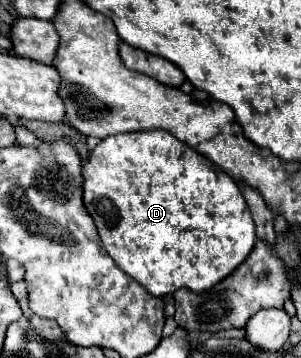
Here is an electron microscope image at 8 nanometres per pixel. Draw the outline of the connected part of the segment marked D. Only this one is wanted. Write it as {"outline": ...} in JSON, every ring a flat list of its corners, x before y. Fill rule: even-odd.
{"outline":[[167,130,127,132,127,134,115,134,115,136,101,140,91,150,87,164,83,164,83,202,85,202,89,216,97,224,97,230,99,230,99,236,101,236,101,242,103,242,103,248,107,250,107,254,117,262,117,266,123,272,127,272,133,280,143,284,151,296,167,296,167,294,173,294,177,288,189,288,193,292,209,290,219,280,229,276,229,272,233,272,249,256,249,252,253,250,253,244,257,240,251,212,249,212,235,180,227,172,223,172,217,164,213,164,209,158,205,158,205,156,197,154,197,150,189,148,189,144,181,144,181,140,171,136]]}

